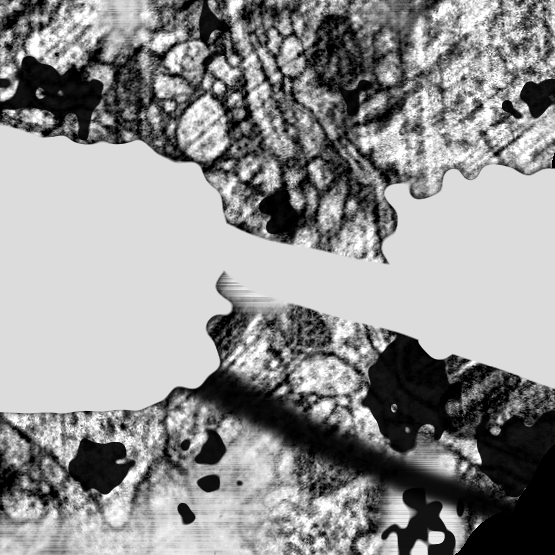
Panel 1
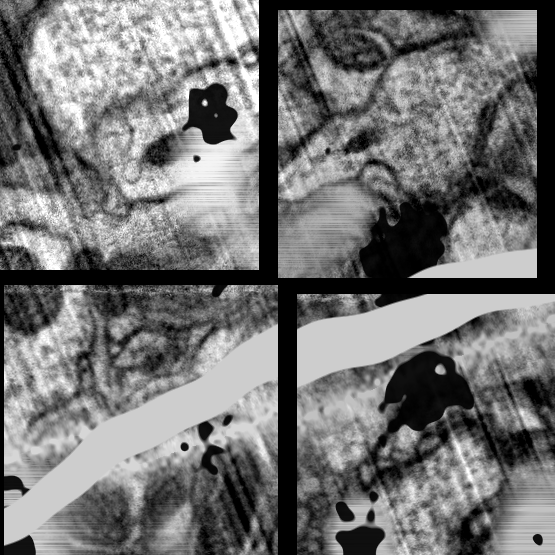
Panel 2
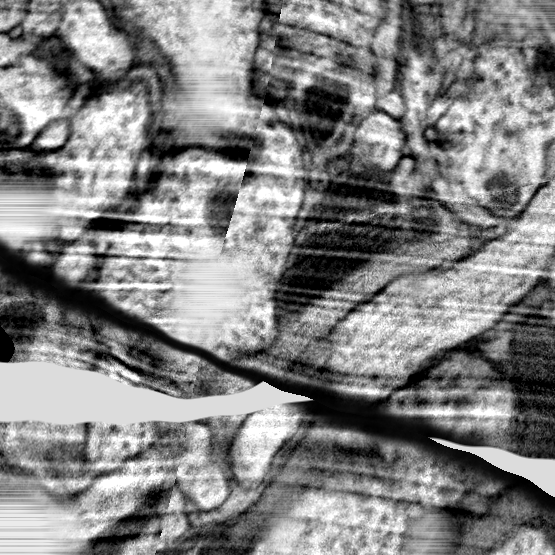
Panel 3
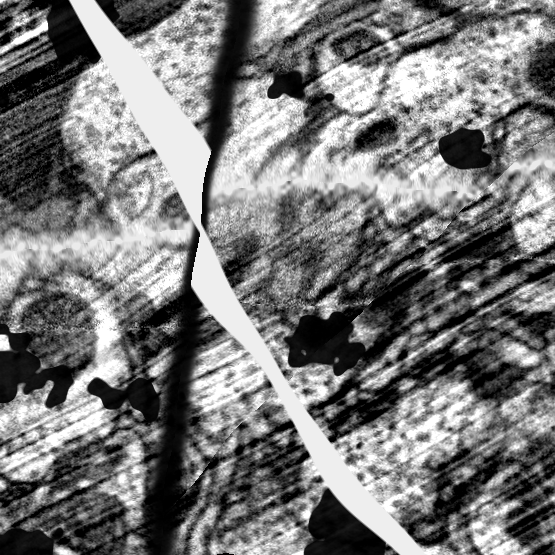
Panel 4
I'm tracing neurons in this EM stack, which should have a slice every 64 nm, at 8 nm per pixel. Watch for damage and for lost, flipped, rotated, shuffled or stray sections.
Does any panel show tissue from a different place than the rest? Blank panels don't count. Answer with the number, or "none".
1

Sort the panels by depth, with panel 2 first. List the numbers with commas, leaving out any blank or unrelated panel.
2, 4, 3

